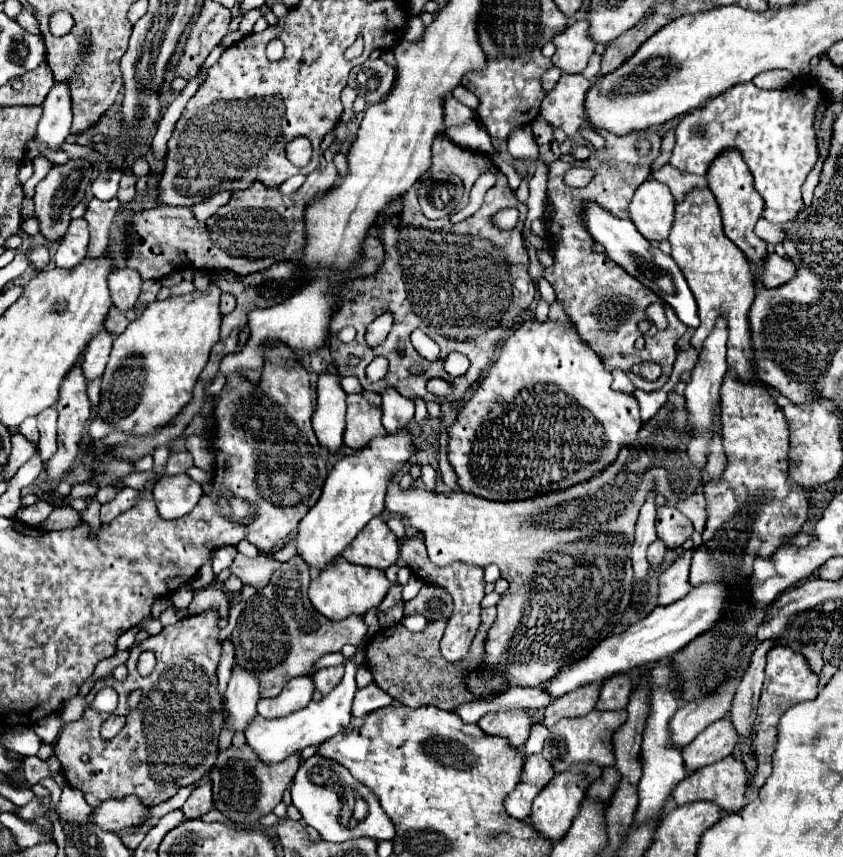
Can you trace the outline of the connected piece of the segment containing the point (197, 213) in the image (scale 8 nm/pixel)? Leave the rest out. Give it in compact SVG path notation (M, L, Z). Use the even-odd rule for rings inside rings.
M230 191L214 193L212 197L208 197L208 199L204 199L202 203L198 203L198 205L192 207L194 217L196 217L198 221L204 221L204 219L212 217L212 215L214 215L214 213L224 205L224 203L228 203L228 199L230 199Z

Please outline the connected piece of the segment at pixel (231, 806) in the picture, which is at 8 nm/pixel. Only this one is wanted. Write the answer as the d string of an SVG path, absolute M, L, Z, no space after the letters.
M250 745L242 747L228 747L218 753L218 761L210 771L212 793L214 793L214 807L226 815L226 819L238 825L254 825L262 815L272 813L272 809L282 801L286 787L290 785L292 777L300 767L300 751L292 753L288 759L268 765L262 763Z

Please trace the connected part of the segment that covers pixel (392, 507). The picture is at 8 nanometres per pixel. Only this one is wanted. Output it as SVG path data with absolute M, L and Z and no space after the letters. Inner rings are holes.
M666 403L656 415L654 419L650 419L648 423L642 425L642 429L638 431L638 439L624 447L620 453L618 453L618 459L614 459L604 471L600 471L598 475L586 479L584 483L576 483L574 487L568 487L568 489L560 489L560 491L552 491L548 495L538 495L538 497L532 497L532 499L524 499L524 501L488 501L488 499L482 499L482 497L476 497L476 495L470 495L470 493L428 493L424 489L416 489L416 487L410 487L408 491L400 491L398 483L392 481L388 485L388 493L386 493L386 509L392 511L392 513L398 513L398 515L404 515L410 525L422 533L424 541L426 541L426 547L428 547L428 555L430 559L436 563L436 565L448 565L452 561L464 561L464 563L472 563L472 565L480 565L480 567L486 567L490 563L496 563L500 567L500 573L502 577L510 583L510 587L506 589L506 593L500 597L498 601L498 617L492 625L492 629L488 631L488 637L486 637L486 643L484 643L484 659L482 659L482 665L480 665L480 671L478 673L472 673L468 679L466 679L466 689L478 699L478 701L490 701L494 699L496 695L504 693L506 689L512 689L512 687L540 687L542 683L554 679L564 667L580 661L582 657L586 657L602 639L606 639L608 635L612 635L612 629L616 623L620 623L620 617L624 615L624 609L630 605L630 597L632 597L632 561L630 561L630 547L634 543L634 527L636 527L636 521L638 521L638 513L640 513L640 507L644 505L646 497L650 491L656 491L658 495L662 495L666 499L666 505L676 505L678 501L686 499L688 495L700 491L704 485L706 485L706 475L704 471L700 471L698 467L692 465L692 461L688 459L686 455L686 447L688 447L688 437L692 435L692 427L688 423L688 409L686 407L674 407L672 403ZM516 629L522 629L522 643L516 643L518 645L518 661L514 659L514 655L510 653L510 641L514 637L514 631Z

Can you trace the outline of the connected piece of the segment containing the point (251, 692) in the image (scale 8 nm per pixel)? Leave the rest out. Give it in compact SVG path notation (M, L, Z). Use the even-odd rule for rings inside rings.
M234 663L226 697L224 697L226 711L228 711L228 725L234 731L244 731L248 727L252 717L256 715L258 699L260 699L258 677L246 667Z

